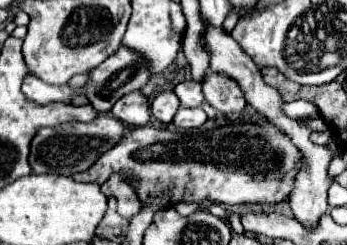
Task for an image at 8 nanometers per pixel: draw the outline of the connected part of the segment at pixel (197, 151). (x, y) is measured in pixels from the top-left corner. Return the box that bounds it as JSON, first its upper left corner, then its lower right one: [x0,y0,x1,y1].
[74,121,300,207]

